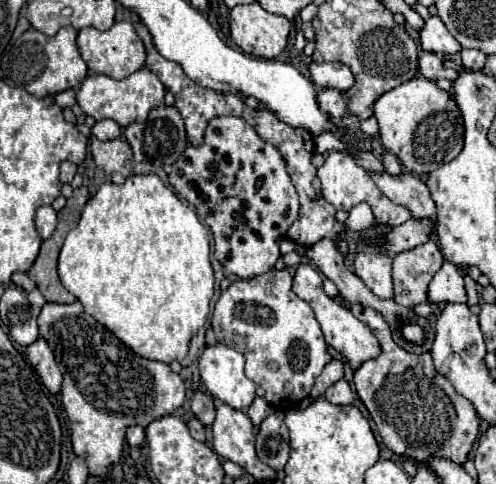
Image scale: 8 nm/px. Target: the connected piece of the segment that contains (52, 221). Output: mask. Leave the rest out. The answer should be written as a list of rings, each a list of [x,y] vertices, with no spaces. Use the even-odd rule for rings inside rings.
[[[40,206],[36,210],[36,230],[42,238],[48,238],[56,228],[56,210],[52,206]]]

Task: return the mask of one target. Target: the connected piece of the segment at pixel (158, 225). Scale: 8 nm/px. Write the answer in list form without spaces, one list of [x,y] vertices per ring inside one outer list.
[[[134,174],[134,176],[126,178],[126,182],[120,184],[120,186],[110,184],[110,182],[102,184],[98,188],[96,196],[88,200],[88,204],[82,210],[78,226],[68,232],[68,236],[64,240],[64,246],[60,250],[58,276],[64,284],[64,288],[82,302],[84,310],[88,314],[92,314],[102,326],[112,330],[128,348],[132,348],[142,358],[160,360],[160,362],[170,364],[172,360],[182,360],[186,356],[190,338],[204,326],[208,310],[210,310],[208,304],[210,304],[210,298],[214,294],[214,274],[212,274],[212,266],[210,266],[210,236],[208,236],[208,230],[200,222],[194,208],[187,202],[180,200],[156,174]]]

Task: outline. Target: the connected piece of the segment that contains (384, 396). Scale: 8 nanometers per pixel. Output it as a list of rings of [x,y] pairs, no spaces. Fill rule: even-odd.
[[[352,304],[350,312],[372,330],[382,348],[380,356],[366,360],[354,370],[356,392],[370,412],[382,442],[392,452],[420,462],[426,462],[432,454],[448,456],[458,464],[466,462],[480,426],[474,406],[462,394],[456,394],[448,378],[432,368],[432,356],[416,356],[402,350],[392,340],[390,326],[380,312],[362,304]]]

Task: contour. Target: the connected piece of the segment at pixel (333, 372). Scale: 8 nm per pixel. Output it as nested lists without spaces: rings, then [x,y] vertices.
[[[332,360],[330,364],[326,364],[326,368],[324,368],[324,370],[322,370],[322,374],[316,378],[314,388],[312,388],[310,396],[308,396],[308,398],[310,398],[310,402],[314,402],[316,398],[324,396],[324,392],[328,390],[328,386],[336,384],[342,376],[344,376],[344,364],[342,364],[340,360]]]

